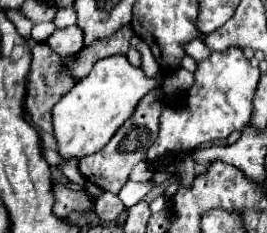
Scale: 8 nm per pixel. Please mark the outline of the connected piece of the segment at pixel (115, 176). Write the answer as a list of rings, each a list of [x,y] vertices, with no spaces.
[[[160,89],[146,93],[138,103],[134,115],[114,133],[114,137],[108,141],[104,149],[100,149],[90,157],[80,157],[80,173],[86,179],[94,181],[98,187],[118,195],[118,191],[128,183],[130,171],[134,169],[134,165],[146,159],[146,149],[150,149],[150,145],[158,137],[158,117],[162,115],[162,97],[164,93]]]

